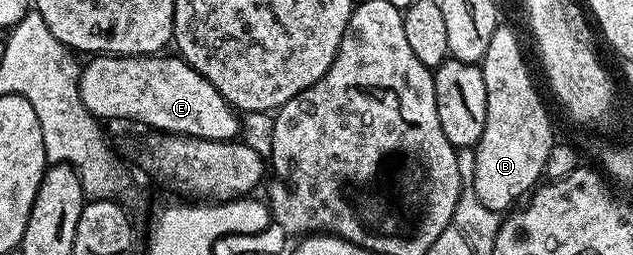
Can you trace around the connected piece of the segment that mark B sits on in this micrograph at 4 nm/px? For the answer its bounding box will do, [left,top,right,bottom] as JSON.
[474,23,557,214]

